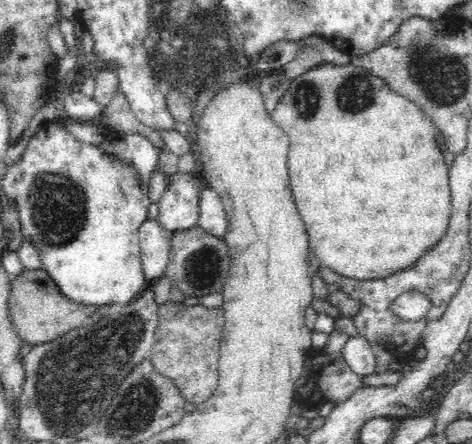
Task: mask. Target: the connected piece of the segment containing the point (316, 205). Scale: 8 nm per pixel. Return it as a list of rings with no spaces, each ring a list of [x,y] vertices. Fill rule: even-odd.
[[[323,62],[290,81],[287,92],[279,99],[270,117],[290,139],[287,162],[291,192],[309,235],[309,248],[314,256],[320,260],[320,266],[327,267],[350,279],[387,278],[391,274],[398,273],[399,270],[407,270],[409,266],[413,266],[421,256],[425,256],[445,236],[452,213],[448,173],[450,166],[445,163],[443,152],[437,144],[434,122],[426,117],[419,104],[411,102],[411,99],[405,98],[403,95],[395,94],[395,91],[392,91],[382,78],[371,74],[367,69],[352,64],[338,66]]]

